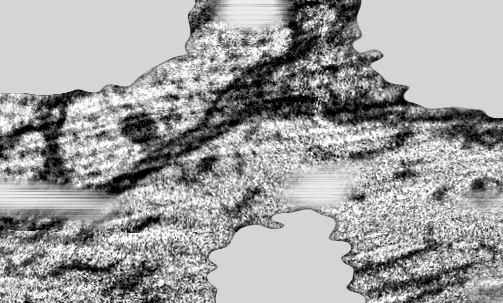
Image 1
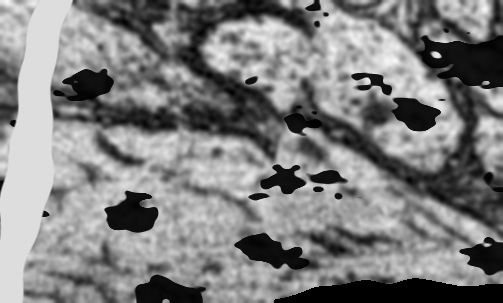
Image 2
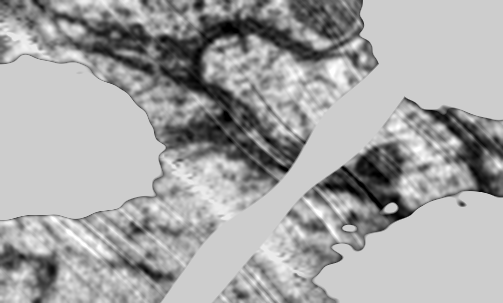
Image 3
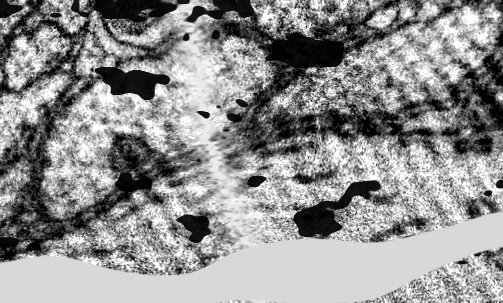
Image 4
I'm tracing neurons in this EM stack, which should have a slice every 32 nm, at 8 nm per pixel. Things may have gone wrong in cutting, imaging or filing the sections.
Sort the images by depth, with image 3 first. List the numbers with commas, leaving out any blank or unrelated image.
3, 4, 1, 2

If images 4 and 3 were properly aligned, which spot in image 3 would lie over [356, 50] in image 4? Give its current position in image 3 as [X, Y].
[108, 59]

